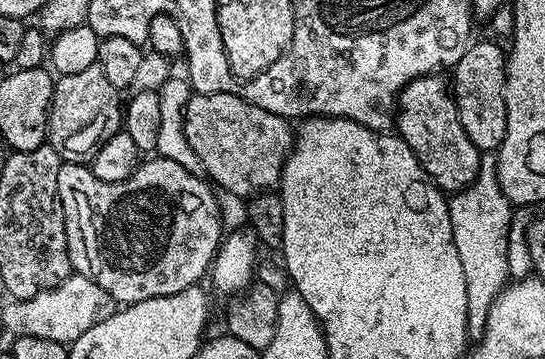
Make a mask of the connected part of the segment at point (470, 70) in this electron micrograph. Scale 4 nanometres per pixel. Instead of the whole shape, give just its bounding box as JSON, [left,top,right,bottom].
[450,42,506,153]

